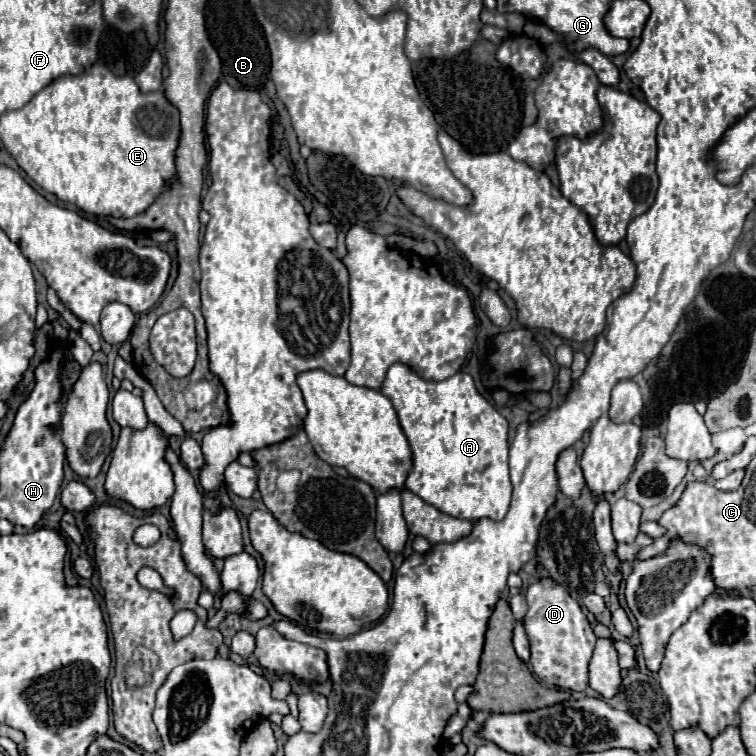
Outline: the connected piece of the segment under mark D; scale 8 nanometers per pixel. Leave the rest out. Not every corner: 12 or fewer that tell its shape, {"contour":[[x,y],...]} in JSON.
{"contour":[[550,578],[526,590],[534,674],[582,692],[596,636]]}

